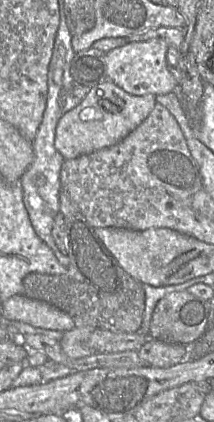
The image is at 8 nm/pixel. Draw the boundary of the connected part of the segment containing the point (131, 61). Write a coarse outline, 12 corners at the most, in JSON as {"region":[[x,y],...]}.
{"region":[[169,44],[105,53],[107,79],[131,95],[175,92]]}

